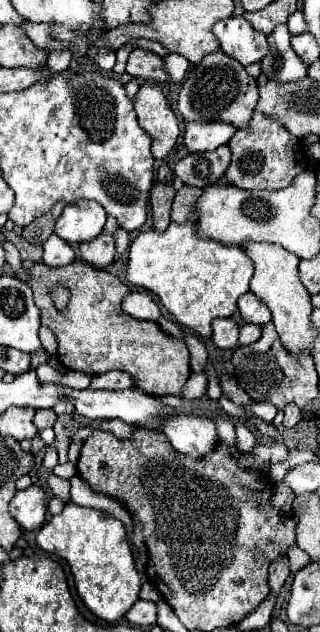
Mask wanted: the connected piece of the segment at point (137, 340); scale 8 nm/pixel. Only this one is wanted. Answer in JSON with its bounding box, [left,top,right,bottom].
[28,262,190,396]

